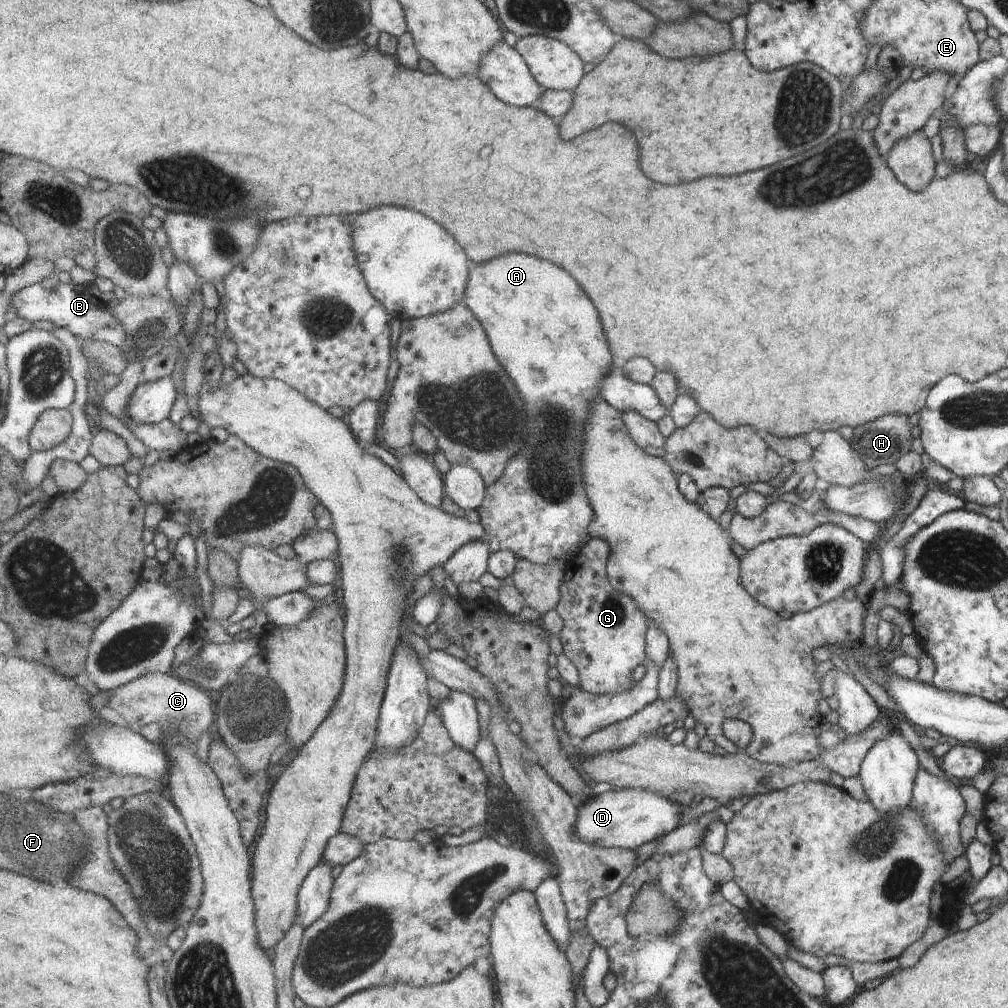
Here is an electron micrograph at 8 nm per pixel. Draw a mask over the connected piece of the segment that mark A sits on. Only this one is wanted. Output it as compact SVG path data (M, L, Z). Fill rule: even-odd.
M525 254L501 256L479 264L469 276L463 304L478 316L487 336L491 336L495 356L499 356L499 362L507 368L523 396L529 424L521 452L511 458L505 474L487 489L487 496L477 510L486 528L489 548L492 553L510 550L518 559L529 560L537 566L547 566L551 562L565 562L570 566L590 538L590 526L594 522L593 508L579 482L585 422L591 416L593 402L602 398L601 384L605 376L617 363L609 348L601 316L571 274L547 260Z

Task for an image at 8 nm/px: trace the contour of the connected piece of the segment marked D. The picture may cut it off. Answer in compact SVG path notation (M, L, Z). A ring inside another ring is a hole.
M607 788L603 793L595 794L594 797L587 799L579 806L578 811L575 830L577 830L579 838L587 844L595 844L595 846L603 846L603 848L639 848L651 840L657 840L674 831L681 826L681 818L683 818L683 805L671 802L666 796L643 789L610 790Z

